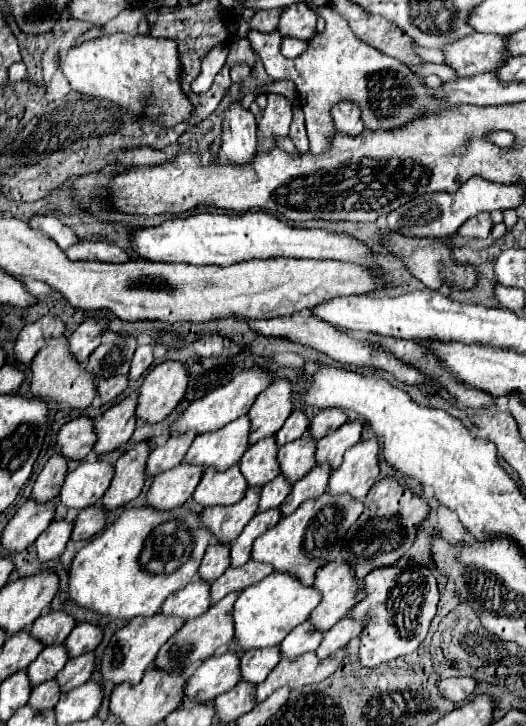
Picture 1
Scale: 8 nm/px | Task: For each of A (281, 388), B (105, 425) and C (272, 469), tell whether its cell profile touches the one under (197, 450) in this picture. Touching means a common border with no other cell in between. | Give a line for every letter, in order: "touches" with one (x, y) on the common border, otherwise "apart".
A: touches (249, 429)
B: apart
C: touches (242, 454)

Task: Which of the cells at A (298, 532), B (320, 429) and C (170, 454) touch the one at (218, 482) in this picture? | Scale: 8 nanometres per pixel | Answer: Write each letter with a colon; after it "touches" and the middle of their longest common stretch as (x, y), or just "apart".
A: apart
B: apart
C: apart

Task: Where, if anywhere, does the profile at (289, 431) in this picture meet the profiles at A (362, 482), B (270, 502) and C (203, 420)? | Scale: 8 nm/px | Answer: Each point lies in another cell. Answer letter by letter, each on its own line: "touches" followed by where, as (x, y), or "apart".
A: apart
B: apart
C: apart

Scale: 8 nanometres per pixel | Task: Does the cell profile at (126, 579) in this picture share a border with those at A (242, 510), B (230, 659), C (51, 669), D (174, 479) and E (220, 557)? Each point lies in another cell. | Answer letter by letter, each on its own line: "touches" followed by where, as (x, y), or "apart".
A: touches (204, 528)
B: apart
C: apart
D: touches (162, 510)
E: touches (201, 559)

